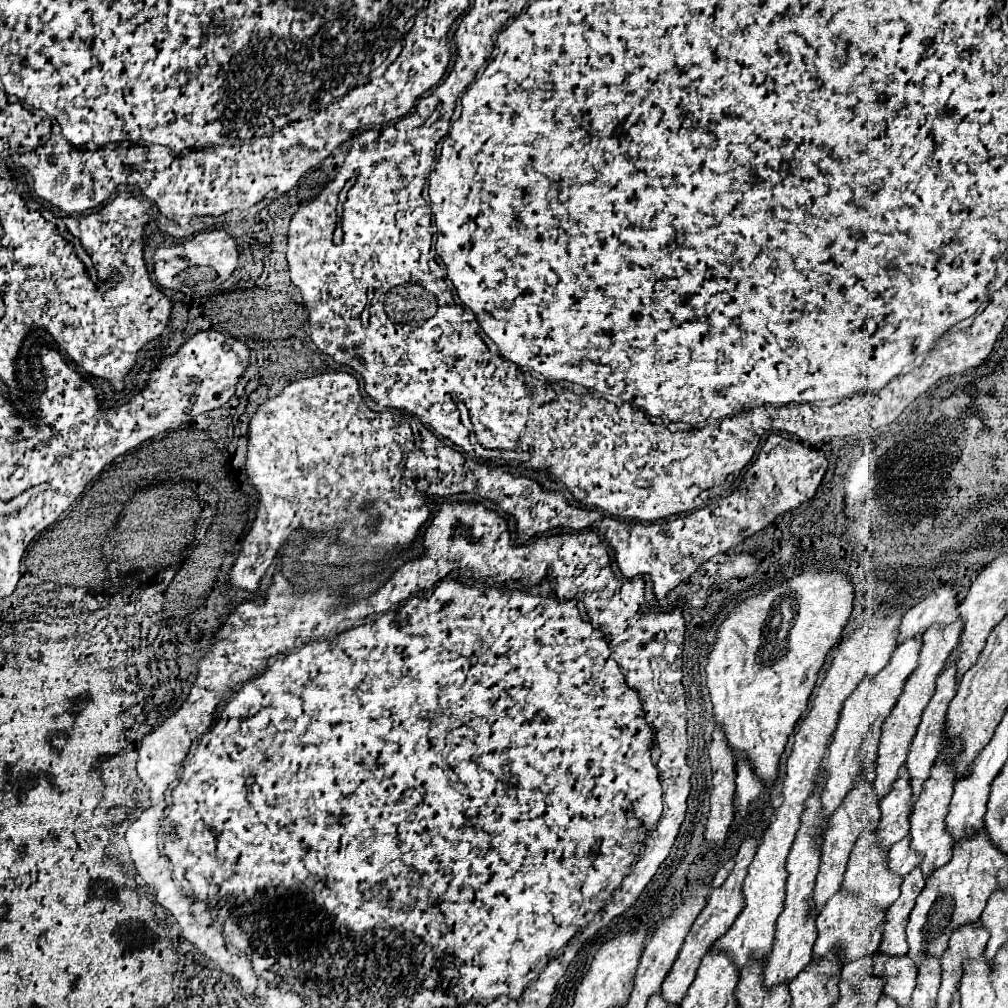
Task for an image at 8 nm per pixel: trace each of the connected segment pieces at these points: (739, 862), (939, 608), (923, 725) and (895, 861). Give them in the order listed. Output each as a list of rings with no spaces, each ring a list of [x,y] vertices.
[[[746,839],[742,845],[740,845],[740,851],[738,855],[734,857],[736,859],[736,865],[734,869],[730,871],[728,879],[722,883],[722,887],[718,889],[712,889],[712,893],[708,895],[706,899],[706,907],[700,911],[700,915],[696,917],[690,933],[686,935],[686,941],[680,949],[680,955],[676,959],[676,963],[672,965],[666,981],[662,983],[662,999],[668,1003],[668,1005],[674,1005],[678,1007],[682,1003],[682,997],[686,995],[686,989],[690,987],[690,983],[694,981],[696,977],[696,969],[704,957],[704,953],[714,945],[714,941],[718,937],[722,937],[722,933],[726,933],[726,929],[730,929],[730,925],[734,923],[734,917],[738,917],[738,913],[742,911],[742,881],[746,877],[746,871],[748,871],[748,865],[756,853],[756,847],[758,847],[758,841],[756,839]]]
[[[942,587],[936,593],[930,593],[902,617],[898,627],[898,643],[910,637],[918,637],[918,633],[926,633],[930,625],[954,623],[958,619],[956,605],[958,599],[950,587]]]
[[[948,667],[940,673],[938,681],[936,681],[936,693],[934,697],[930,699],[930,703],[926,705],[924,713],[922,713],[922,721],[916,729],[916,735],[910,743],[910,749],[908,749],[908,759],[906,759],[906,769],[910,773],[910,785],[912,785],[912,805],[914,801],[918,801],[918,797],[922,795],[922,785],[926,781],[926,777],[930,775],[930,769],[934,765],[934,759],[938,755],[938,749],[944,741],[944,717],[946,717],[946,709],[948,709],[948,703],[952,701],[956,693],[956,669],[954,667]]]
[[[904,837],[902,841],[894,843],[890,847],[890,853],[888,853],[888,867],[892,873],[904,877],[906,873],[910,873],[912,869],[916,869],[922,861],[922,855],[914,853],[910,849],[910,837]]]

